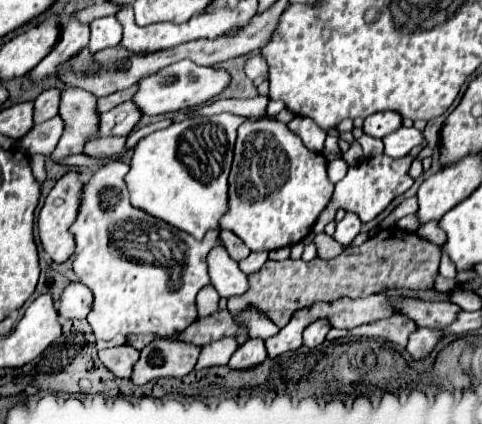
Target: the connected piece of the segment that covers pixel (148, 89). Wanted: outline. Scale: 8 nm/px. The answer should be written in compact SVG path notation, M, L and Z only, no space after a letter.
M181 60L177 64L171 64L157 74L151 74L139 82L139 90L133 96L133 102L139 106L139 110L147 116L155 114L167 114L177 112L185 108L193 108L199 104L209 102L217 94L221 94L231 82L231 74L225 68L211 68L211 66L197 66L191 60Z

